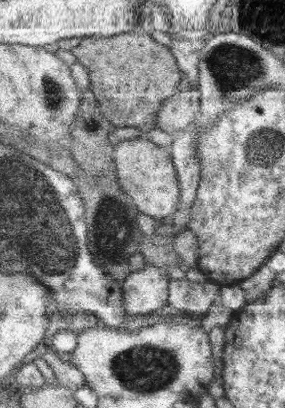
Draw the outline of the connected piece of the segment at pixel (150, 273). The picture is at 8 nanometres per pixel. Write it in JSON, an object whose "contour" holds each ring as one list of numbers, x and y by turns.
{"contour":[[146,265,128,275,122,285,128,314,150,314,169,304,168,273,155,265]]}

